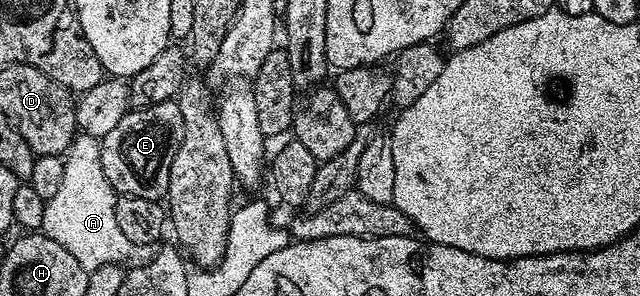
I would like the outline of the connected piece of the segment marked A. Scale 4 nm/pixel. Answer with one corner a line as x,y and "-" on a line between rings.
75,136
64,154
64,180
56,195
46,202
41,228
48,239
60,243
60,247
64,247
64,251
68,251
68,255
72,255
72,259
87,271
105,265
122,265
130,260
133,262
136,253
132,239
127,239
116,223
118,197
104,175
100,163
101,150
99,138

